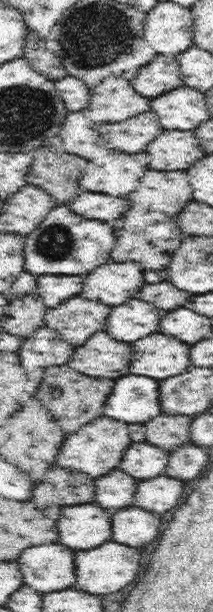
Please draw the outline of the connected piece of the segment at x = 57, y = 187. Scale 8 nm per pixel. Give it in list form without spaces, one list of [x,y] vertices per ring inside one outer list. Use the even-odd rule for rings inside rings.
[[[52,137],[36,150],[27,183],[47,192],[55,205],[68,206],[81,194],[81,177],[87,163],[82,157],[63,153],[62,139]]]

